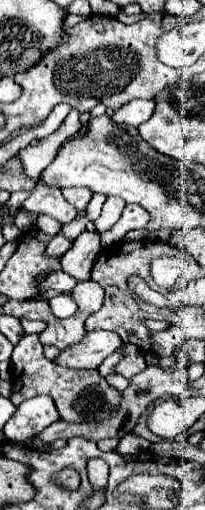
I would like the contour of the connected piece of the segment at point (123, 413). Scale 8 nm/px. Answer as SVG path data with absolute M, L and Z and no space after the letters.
M183 350L179 352L179 358L175 360L175 364L171 368L161 368L161 366L147 366L143 372L135 374L131 380L129 380L129 386L121 392L121 404L117 406L117 410L111 414L109 420L103 420L103 422L65 422L65 420L57 420L53 422L49 428L45 428L37 438L43 442L43 444L51 444L59 438L63 440L69 440L73 436L85 436L89 440L103 440L103 438L113 438L113 436L119 436L123 438L125 434L129 434L129 430L133 430L133 426L137 424L139 416L147 410L147 406L151 402L155 402L157 398L165 398L165 396L183 396L185 390L187 390L187 384L189 384L189 376L187 376L187 366L189 366L189 352Z

